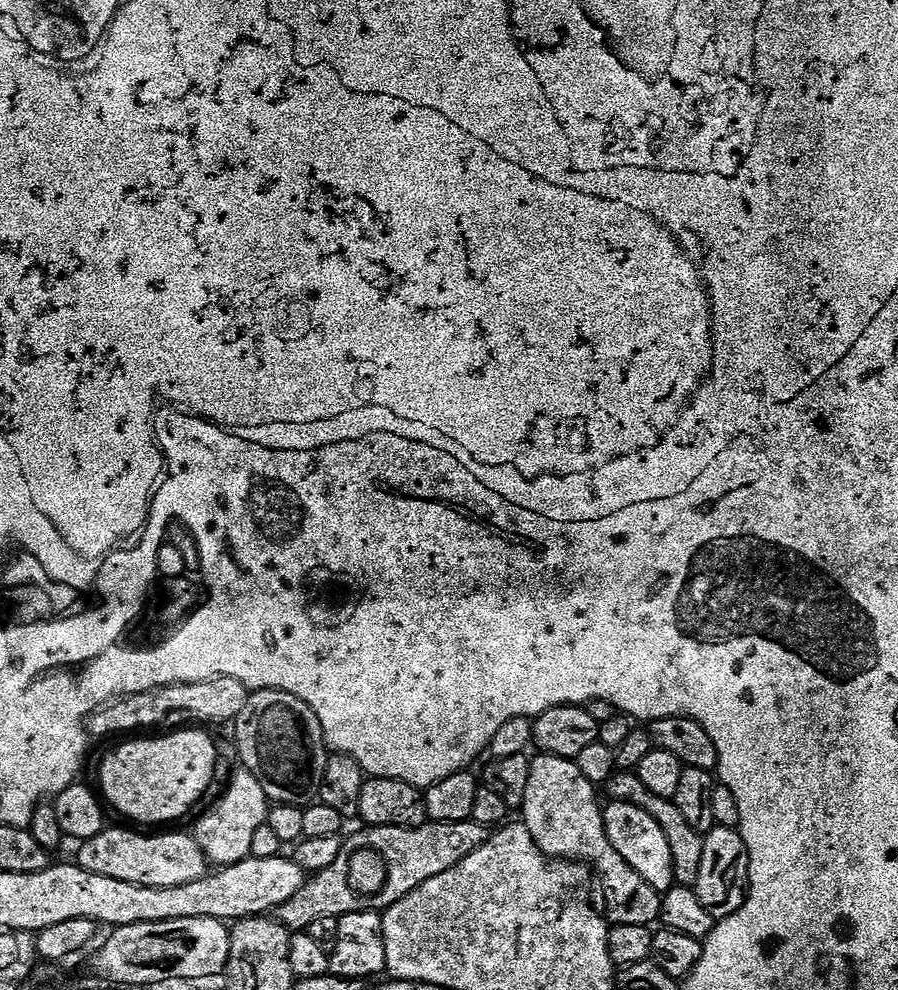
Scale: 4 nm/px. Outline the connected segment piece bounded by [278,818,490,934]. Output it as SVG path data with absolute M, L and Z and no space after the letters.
M470 818L462 821L429 822L417 828L364 826L361 829L361 832L354 833L349 840L345 839L341 843L338 858L334 858L334 862L330 862L326 870L305 879L302 890L298 890L294 898L290 898L279 908L278 919L288 927L289 932L295 934L305 931L310 922L318 918L339 918L351 912L383 913L385 908L394 906L394 902L406 898L410 890L422 886L422 882L430 882L430 878L435 878L437 874L446 874L446 870L458 866L462 858L470 858L470 854L482 847L490 835L489 829L475 824Z

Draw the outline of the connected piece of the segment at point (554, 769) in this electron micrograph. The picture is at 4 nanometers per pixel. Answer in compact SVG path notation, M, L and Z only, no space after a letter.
M536 754L531 757L532 765L530 766L530 783L526 786L526 798L524 799L524 806L522 809L522 822L530 830L530 834L534 838L534 842L544 852L545 856L555 858L558 860L574 860L582 864L588 865L593 873L598 877L598 884L604 887L604 908L607 919L612 924L625 924L626 926L642 926L647 924L649 926L655 925L660 920L660 902L662 899L661 893L654 890L654 886L650 886L650 882L646 882L646 878L642 878L642 874L638 874L638 870L634 870L626 862L626 858L622 858L622 854L618 854L618 850L614 850L614 846L610 842L610 838L604 829L604 814L602 811L602 804L596 801L596 792L598 792L597 785L591 784L582 774L576 760L567 760L561 756L549 756L547 754Z

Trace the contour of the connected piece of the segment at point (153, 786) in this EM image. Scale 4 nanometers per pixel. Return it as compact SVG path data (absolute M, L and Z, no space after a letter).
M188 728L185 732L172 732L169 736L156 736L153 740L136 740L140 738L132 738L129 744L121 746L117 752L112 752L104 760L104 765L100 768L100 788L103 799L107 801L109 805L113 804L118 811L124 816L129 816L132 820L137 820L140 824L164 824L160 826L168 826L171 820L180 820L204 795L208 792L208 787L212 784L212 779L216 776L216 744L207 736L204 732L199 732L196 728Z

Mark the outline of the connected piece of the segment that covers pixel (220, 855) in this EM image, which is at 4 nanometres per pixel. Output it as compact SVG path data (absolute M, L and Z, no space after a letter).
M247 770L239 771L233 774L224 797L197 822L194 829L200 849L216 866L237 864L239 860L247 860L250 855L250 842L258 826L266 823L268 818L270 801L262 790L258 778L254 778L254 774Z

